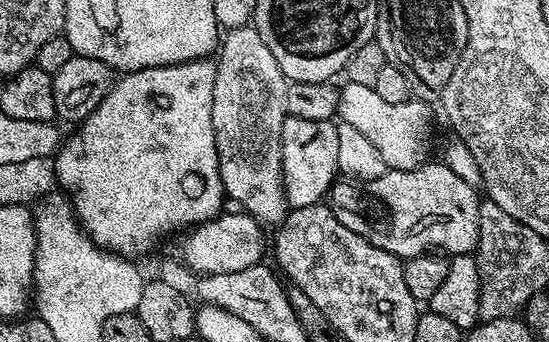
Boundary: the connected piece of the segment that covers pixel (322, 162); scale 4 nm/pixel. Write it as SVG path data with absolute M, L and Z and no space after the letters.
M286 118L283 125L283 169L285 198L290 208L322 202L328 196L339 172L339 133L333 121L303 121Z

